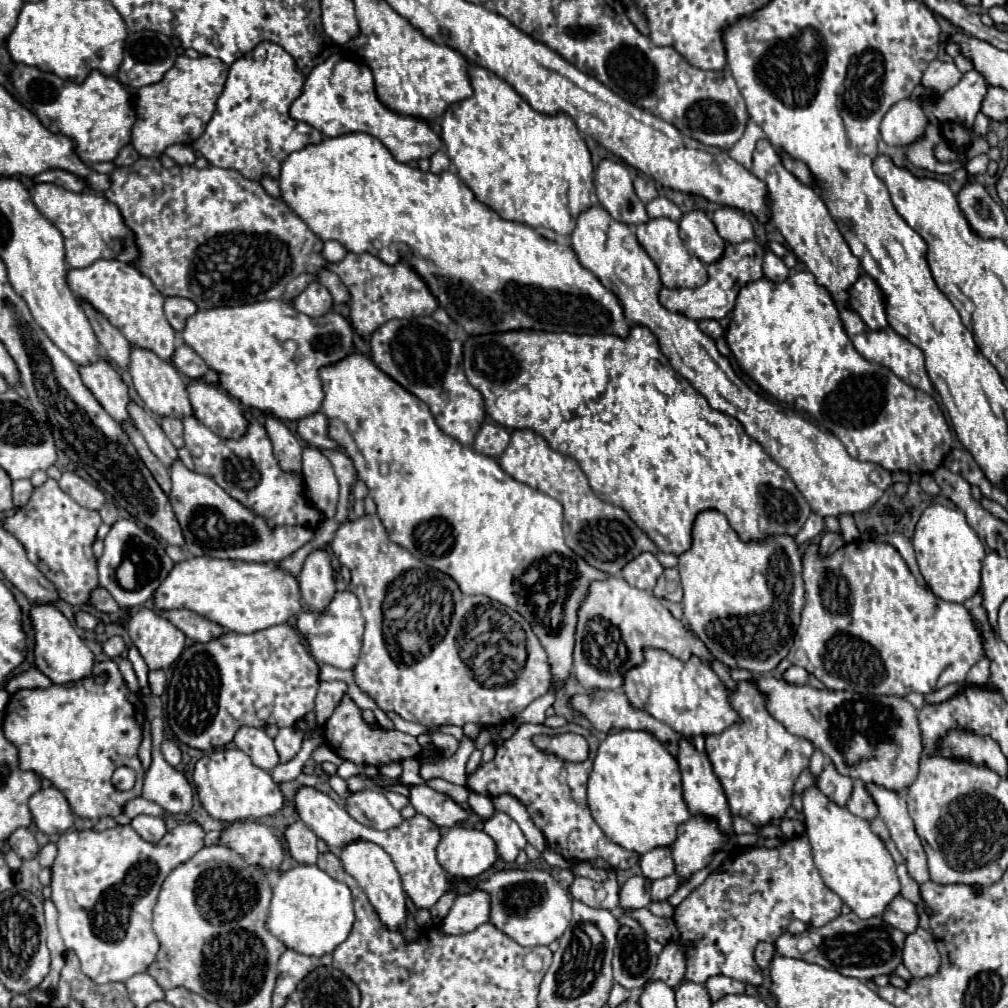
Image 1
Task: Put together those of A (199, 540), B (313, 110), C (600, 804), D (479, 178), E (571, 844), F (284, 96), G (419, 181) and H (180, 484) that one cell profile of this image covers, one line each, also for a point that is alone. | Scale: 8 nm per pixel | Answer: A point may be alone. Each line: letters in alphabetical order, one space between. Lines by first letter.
A H
B
C
D
E
F
G

